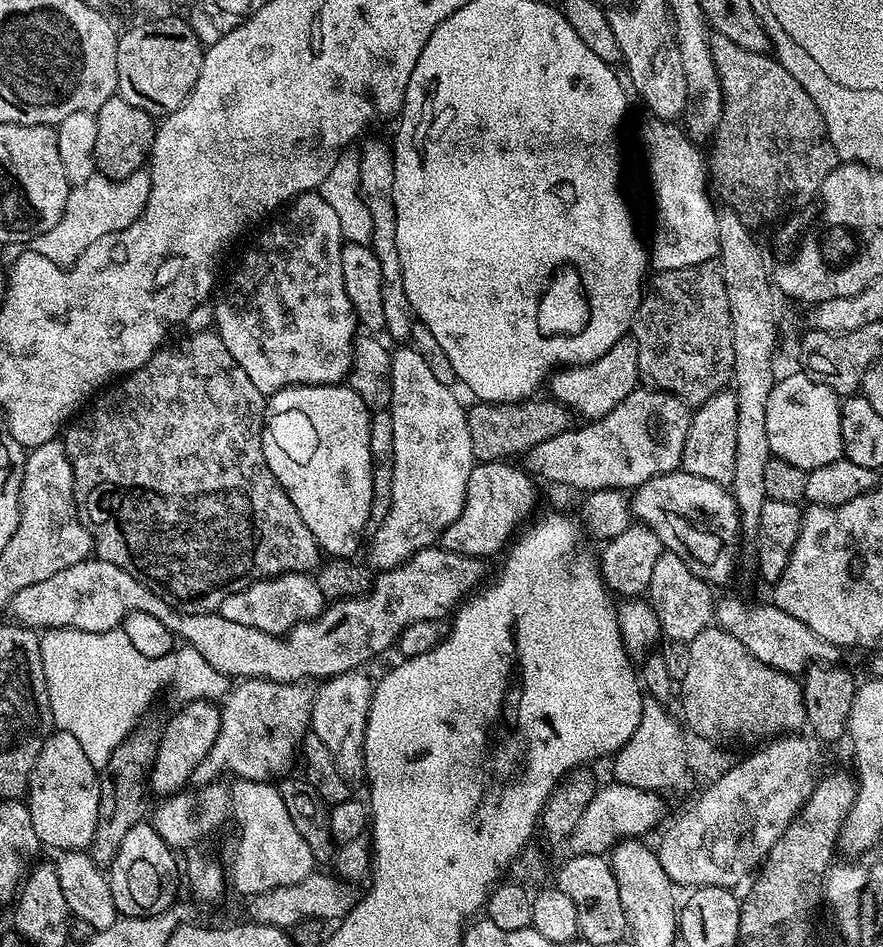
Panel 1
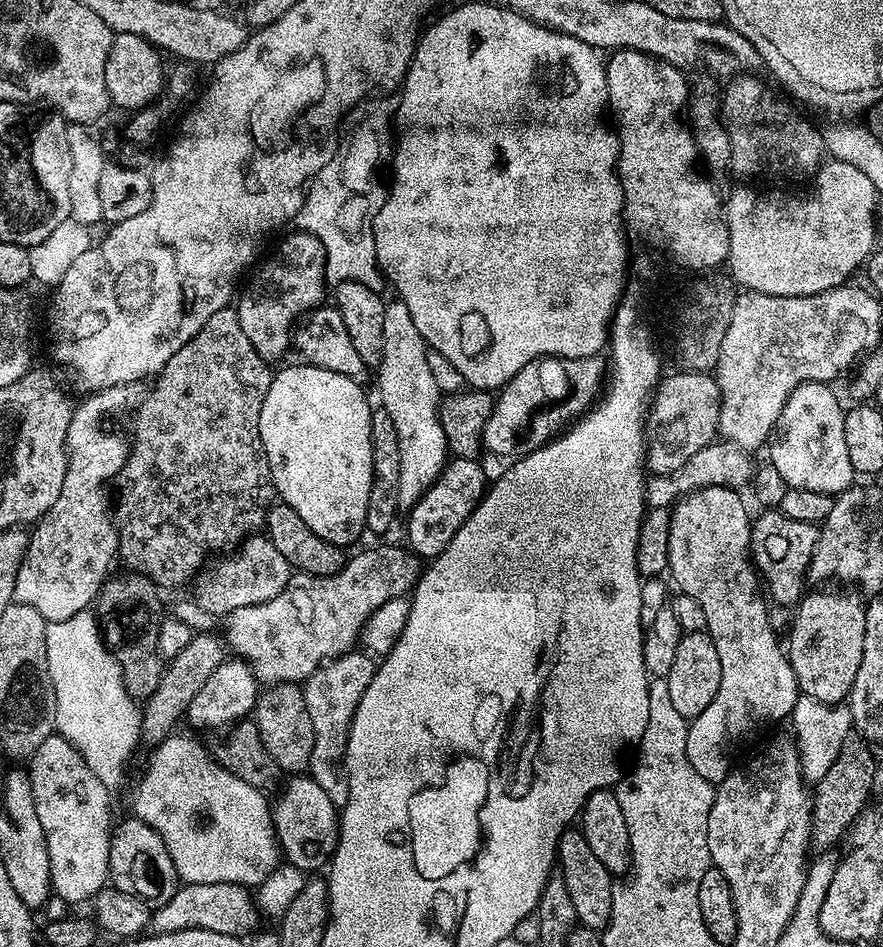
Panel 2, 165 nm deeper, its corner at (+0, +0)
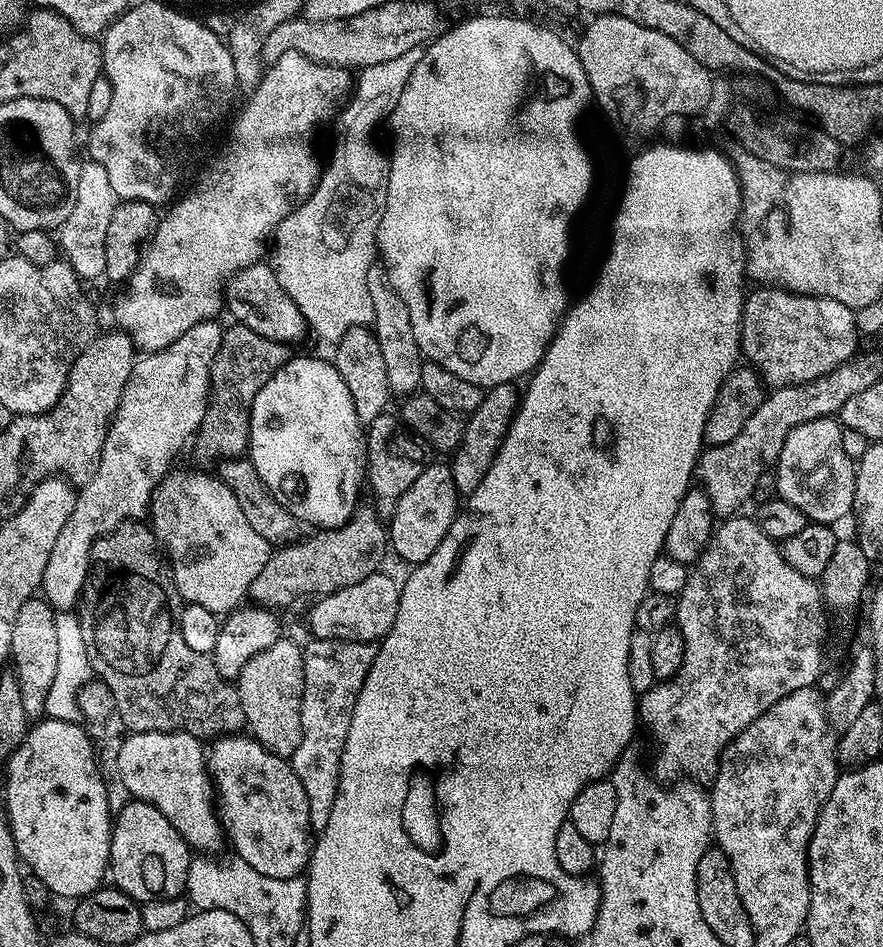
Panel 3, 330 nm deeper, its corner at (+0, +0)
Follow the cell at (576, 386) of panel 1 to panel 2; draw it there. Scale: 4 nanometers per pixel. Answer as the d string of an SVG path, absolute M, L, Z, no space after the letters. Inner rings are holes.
M545 356L526 362L495 393L492 413L484 427L484 448L496 456L516 458L555 440L600 399L606 384L606 364L602 361L600 356Z

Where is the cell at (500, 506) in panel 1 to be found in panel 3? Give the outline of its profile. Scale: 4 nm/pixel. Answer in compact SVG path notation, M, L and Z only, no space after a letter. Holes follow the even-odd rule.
M429 462L422 470L422 474L418 474L410 490L402 494L392 519L387 525L391 551L393 553L396 551L408 566L426 562L426 558L434 554L442 538L446 538L446 530L450 530L450 526L456 520L458 515L456 500L458 501L458 493L454 486L451 467L447 463Z

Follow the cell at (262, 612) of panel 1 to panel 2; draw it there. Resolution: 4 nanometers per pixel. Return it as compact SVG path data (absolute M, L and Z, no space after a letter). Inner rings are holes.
M249 535L244 543L239 545L236 554L232 560L233 568L228 568L225 572L216 572L205 580L195 581L196 604L202 606L202 610L206 610L211 616L224 618L239 608L270 602L270 598L282 594L286 582L292 577L293 568L286 562L286 558L282 558L282 554L278 554L274 542L270 542L267 535Z

